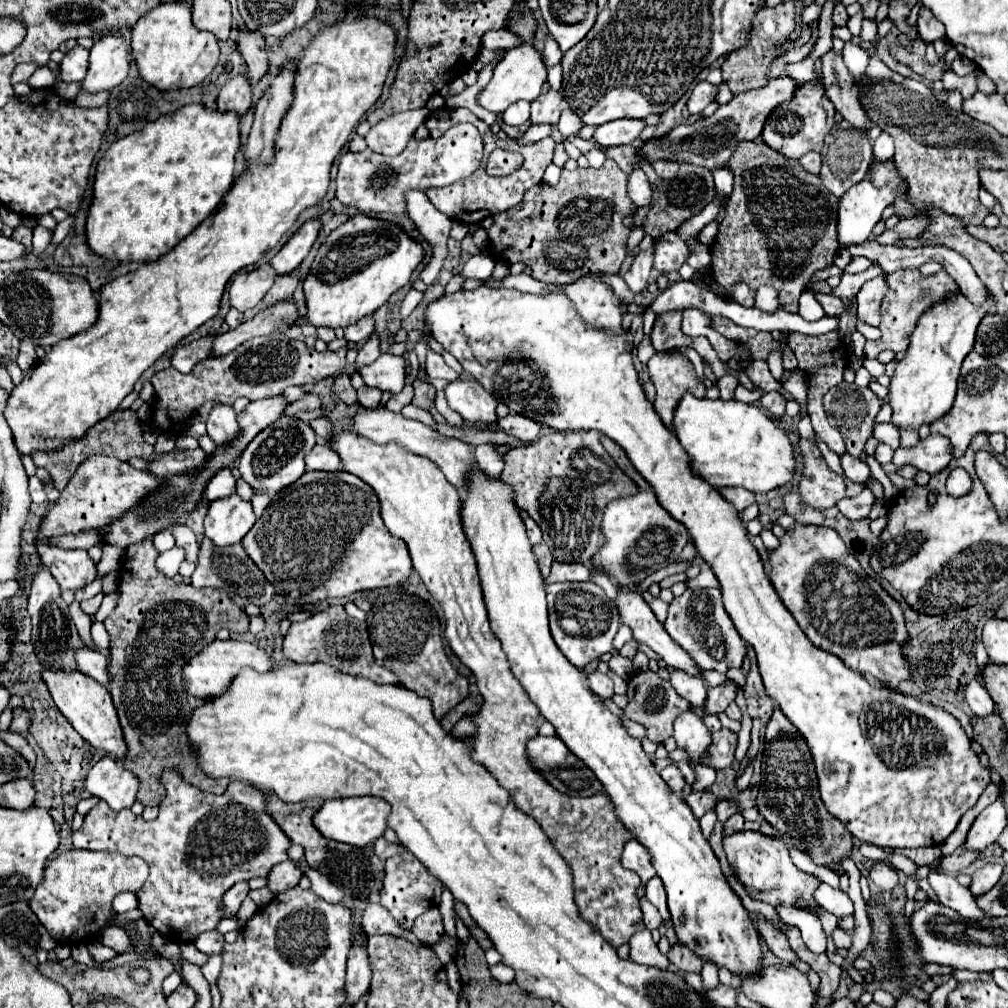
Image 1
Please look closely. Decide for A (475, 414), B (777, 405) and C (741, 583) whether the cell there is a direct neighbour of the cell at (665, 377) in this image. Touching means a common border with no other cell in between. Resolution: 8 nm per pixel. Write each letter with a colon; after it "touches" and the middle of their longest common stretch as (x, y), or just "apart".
A: apart
B: apart
C: touches (659, 416)

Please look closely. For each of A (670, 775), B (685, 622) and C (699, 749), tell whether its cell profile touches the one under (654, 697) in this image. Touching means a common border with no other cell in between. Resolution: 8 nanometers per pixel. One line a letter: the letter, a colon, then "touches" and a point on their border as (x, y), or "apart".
A: apart
B: apart
C: touches (674, 720)

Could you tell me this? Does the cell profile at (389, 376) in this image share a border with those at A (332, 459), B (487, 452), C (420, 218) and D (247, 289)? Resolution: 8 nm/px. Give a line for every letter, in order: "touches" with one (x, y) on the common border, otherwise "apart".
A: apart
B: apart
C: apart
D: apart

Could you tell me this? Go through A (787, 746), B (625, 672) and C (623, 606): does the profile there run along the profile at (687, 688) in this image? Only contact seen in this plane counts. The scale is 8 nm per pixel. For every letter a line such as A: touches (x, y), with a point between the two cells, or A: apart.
A: apart
B: apart
C: touches (687, 673)

